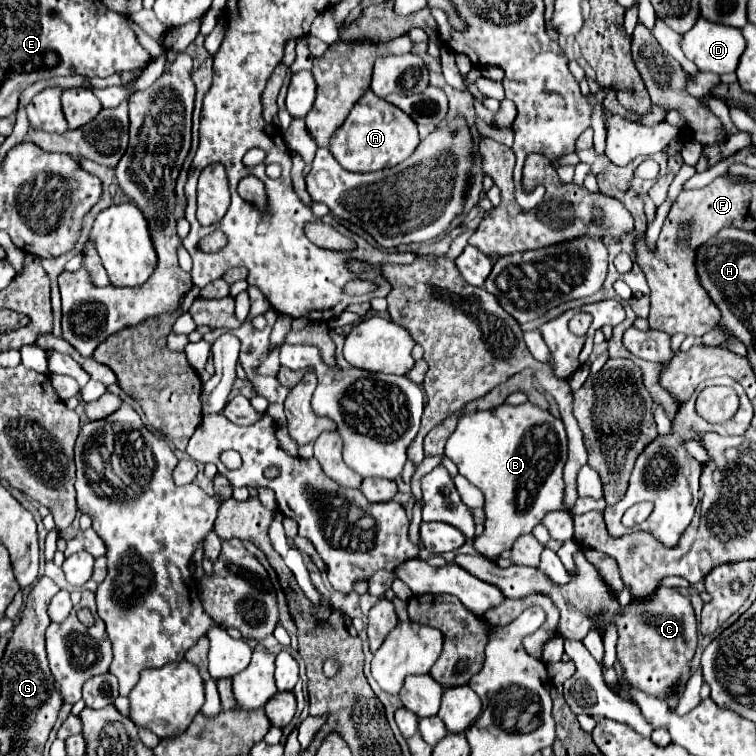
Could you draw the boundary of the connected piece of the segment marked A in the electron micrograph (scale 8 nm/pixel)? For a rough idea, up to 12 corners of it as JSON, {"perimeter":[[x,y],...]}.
{"perimeter":[[369,90],[331,138],[349,172],[407,160],[415,122]]}

